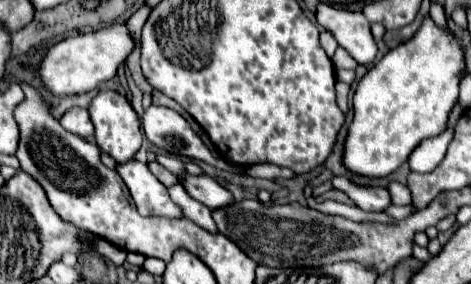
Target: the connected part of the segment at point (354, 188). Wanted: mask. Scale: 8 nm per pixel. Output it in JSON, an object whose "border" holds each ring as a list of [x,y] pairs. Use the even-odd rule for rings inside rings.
{"border":[[[334,176],[333,187],[347,194],[353,200],[353,204],[365,212],[383,212],[391,204],[391,196],[385,188],[359,186],[351,182],[347,176]]]}

